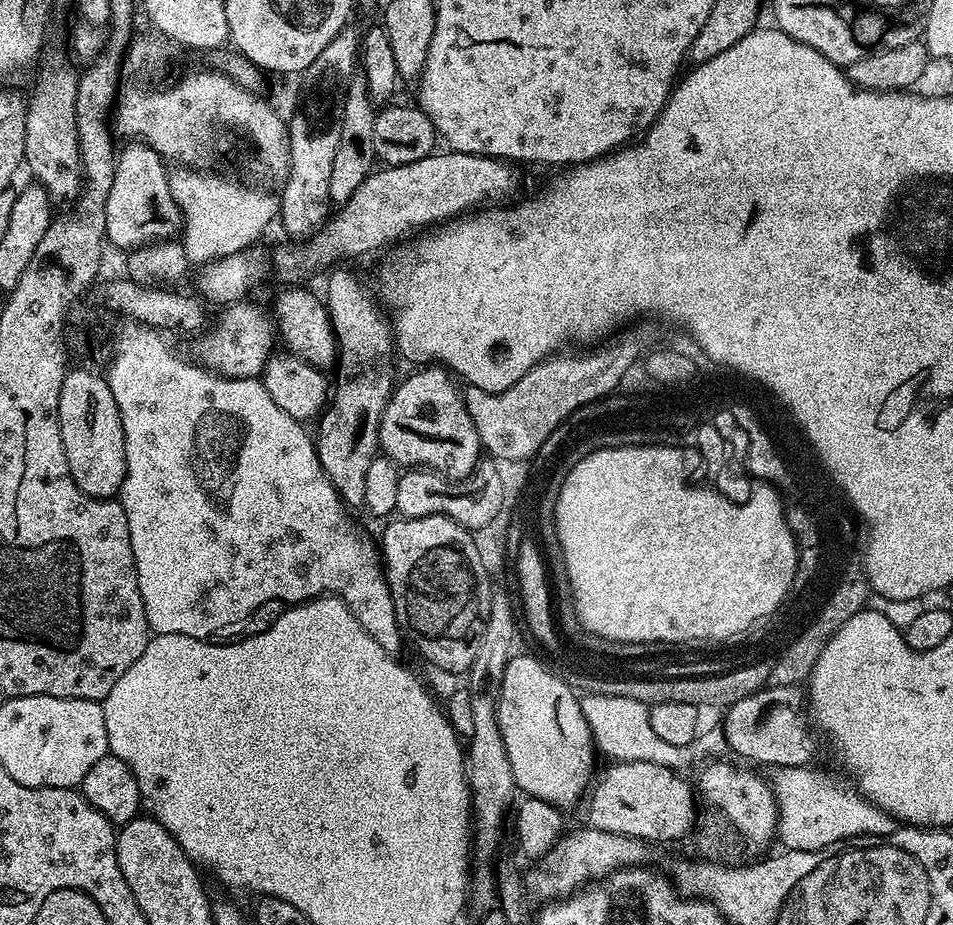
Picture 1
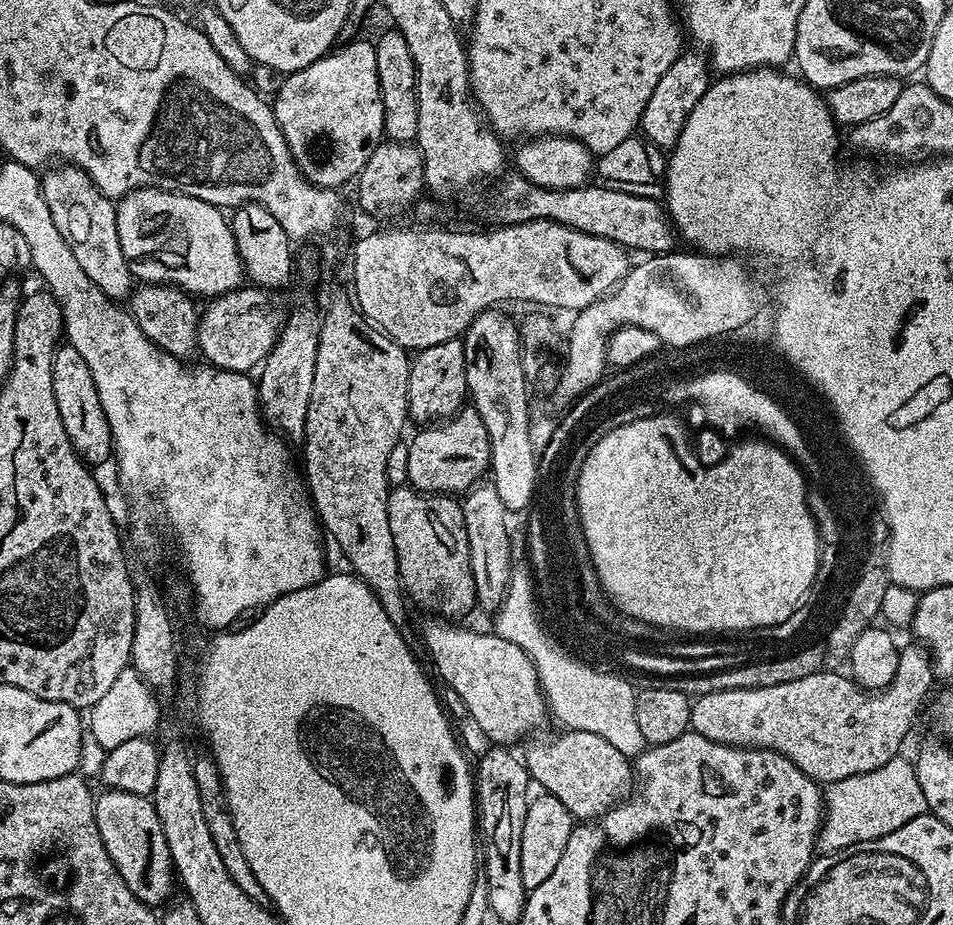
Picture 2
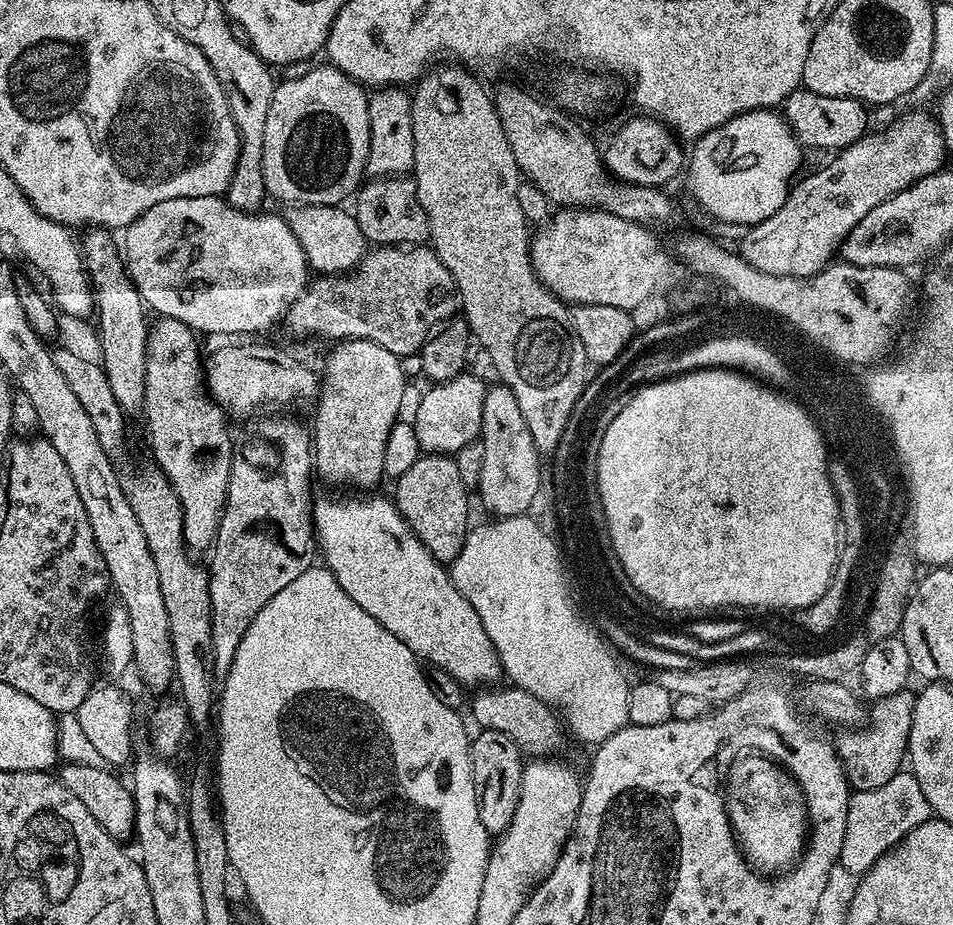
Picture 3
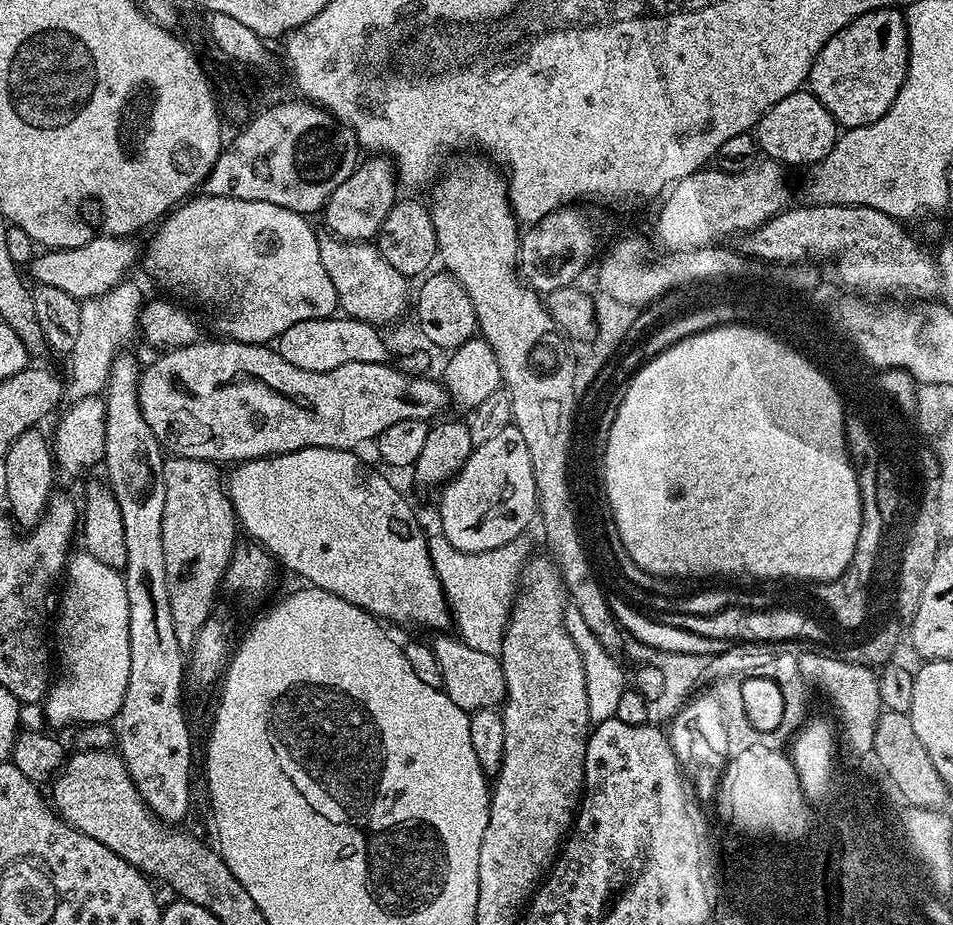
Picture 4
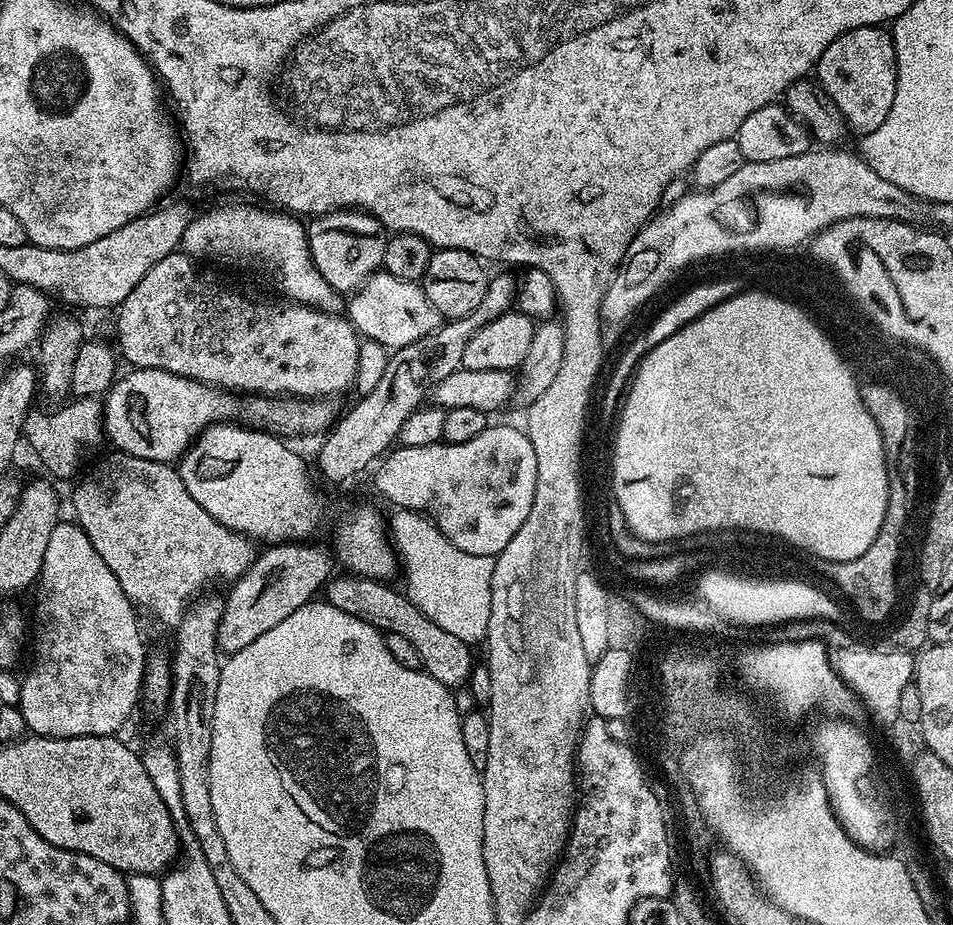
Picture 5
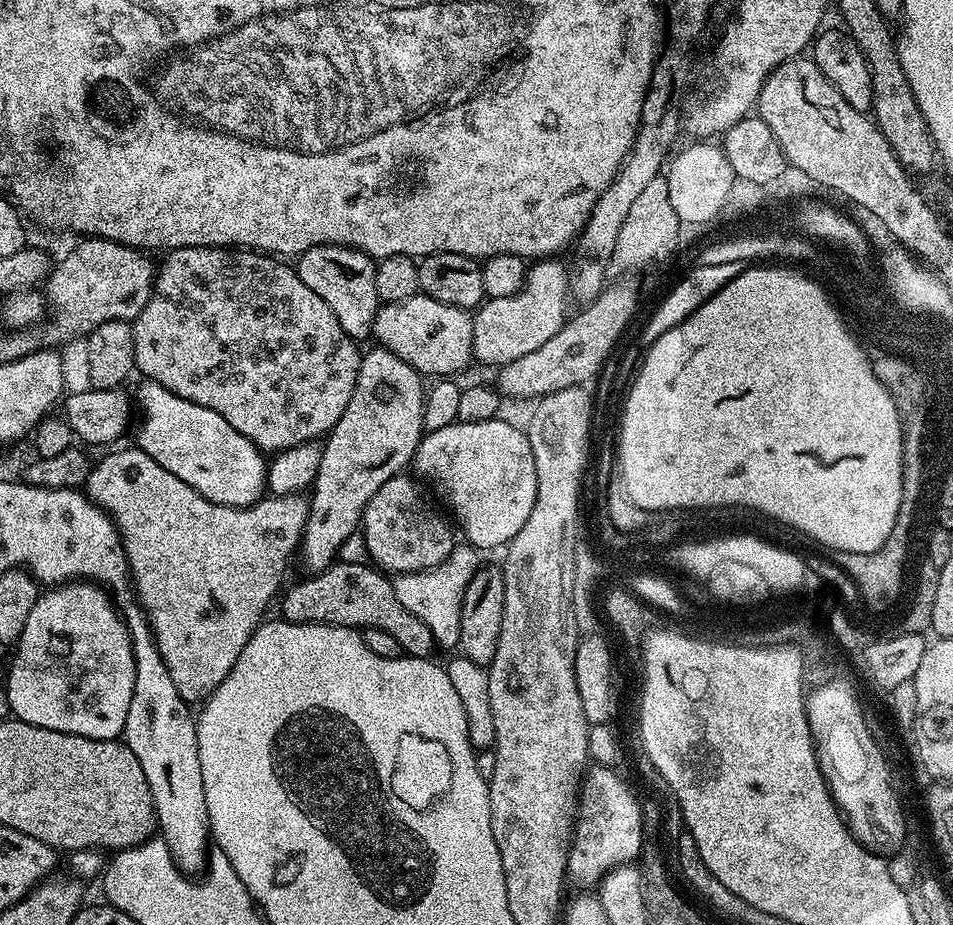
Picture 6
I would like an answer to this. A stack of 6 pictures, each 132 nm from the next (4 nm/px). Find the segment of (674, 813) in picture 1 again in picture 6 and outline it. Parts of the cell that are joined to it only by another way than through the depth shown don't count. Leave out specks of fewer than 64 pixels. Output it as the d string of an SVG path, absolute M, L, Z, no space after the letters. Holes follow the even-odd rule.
M331 564L324 572L308 574L303 577L288 593L283 593L279 601L279 615L292 624L337 624L343 628L377 628L386 630L402 645L402 650L409 656L425 658L437 651L438 645L421 619L410 614L402 603L398 602L393 581L383 571L362 564Z

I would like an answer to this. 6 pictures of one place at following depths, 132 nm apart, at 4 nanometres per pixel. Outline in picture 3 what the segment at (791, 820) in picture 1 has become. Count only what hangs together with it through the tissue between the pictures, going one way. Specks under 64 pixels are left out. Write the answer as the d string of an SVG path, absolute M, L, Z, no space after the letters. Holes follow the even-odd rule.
M908 770L897 772L890 782L886 782L886 786L865 792L853 791L848 801L846 842L842 842L839 860L848 860L848 868L857 870L859 874L869 872L877 858L895 848L906 833L926 822L932 815L933 810L926 802L926 794L922 794L922 786L918 786L915 776Z

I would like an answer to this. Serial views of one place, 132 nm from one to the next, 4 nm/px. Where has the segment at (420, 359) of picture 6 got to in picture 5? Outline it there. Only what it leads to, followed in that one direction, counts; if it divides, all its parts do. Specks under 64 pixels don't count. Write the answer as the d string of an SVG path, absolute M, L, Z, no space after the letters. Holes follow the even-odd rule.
M377 270L357 292L351 293L346 304L346 316L364 340L381 343L386 349L395 350L418 342L436 331L442 317L436 307L426 298L423 287L417 281L394 278L394 274Z

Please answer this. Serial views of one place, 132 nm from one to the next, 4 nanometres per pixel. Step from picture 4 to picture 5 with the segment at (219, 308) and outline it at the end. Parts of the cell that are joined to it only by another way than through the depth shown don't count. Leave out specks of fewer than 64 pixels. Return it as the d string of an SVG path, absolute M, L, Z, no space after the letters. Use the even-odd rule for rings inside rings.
M228 204L225 208L212 208L201 216L199 213L184 231L183 251L197 262L213 260L216 264L257 268L280 283L285 292L283 295L289 301L307 304L323 312L339 313L341 293L333 290L322 274L318 274L310 254L305 225L287 211L264 208L255 208L252 204Z

